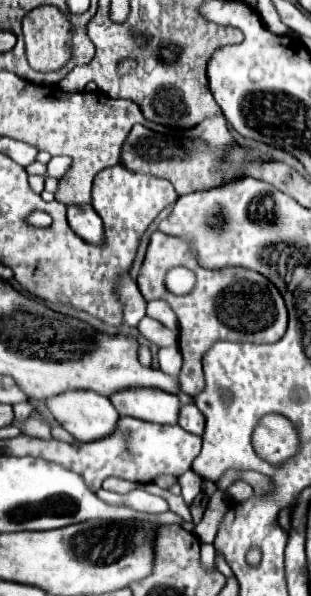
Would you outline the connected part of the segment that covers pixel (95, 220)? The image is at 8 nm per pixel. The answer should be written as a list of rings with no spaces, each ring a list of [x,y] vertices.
[[[90,204],[86,206],[68,206],[68,222],[70,228],[90,244],[104,242],[104,228],[100,216],[94,212]]]

